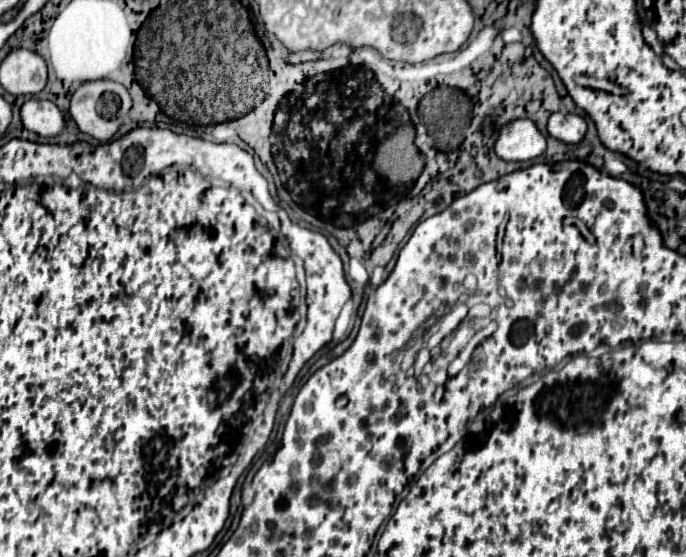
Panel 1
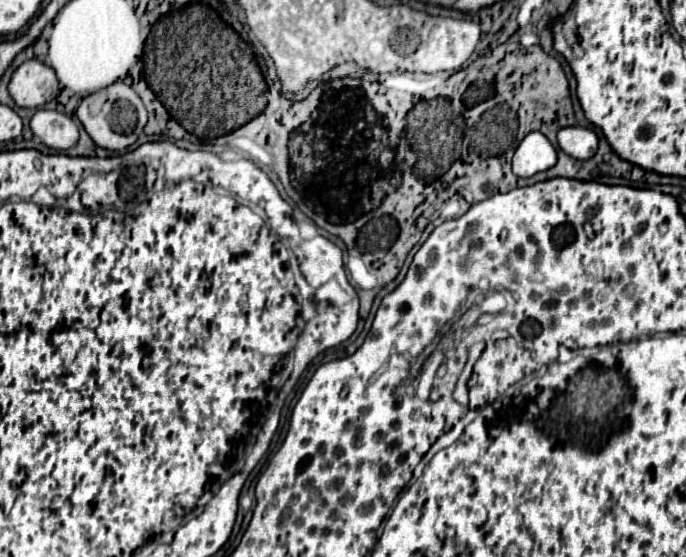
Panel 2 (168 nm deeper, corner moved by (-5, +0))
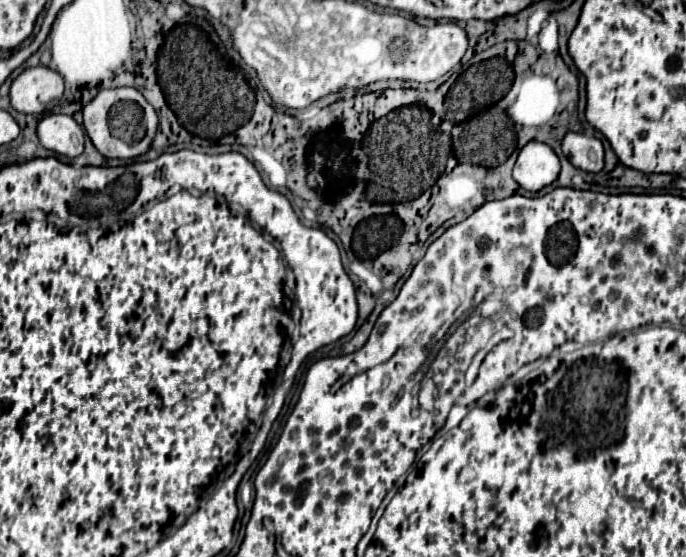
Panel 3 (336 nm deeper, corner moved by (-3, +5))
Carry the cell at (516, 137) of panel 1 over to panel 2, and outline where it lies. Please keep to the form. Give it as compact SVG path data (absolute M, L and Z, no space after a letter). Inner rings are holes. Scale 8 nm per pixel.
M538 131L526 135L526 139L518 145L514 159L512 159L512 171L516 177L532 177L540 171L548 171L558 161L556 149L552 143Z

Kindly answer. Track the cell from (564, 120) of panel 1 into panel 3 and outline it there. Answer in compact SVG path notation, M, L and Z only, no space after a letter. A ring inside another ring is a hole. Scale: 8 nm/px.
M568 132L562 140L562 152L580 170L600 172L604 166L602 142L596 136L586 136L582 132Z

